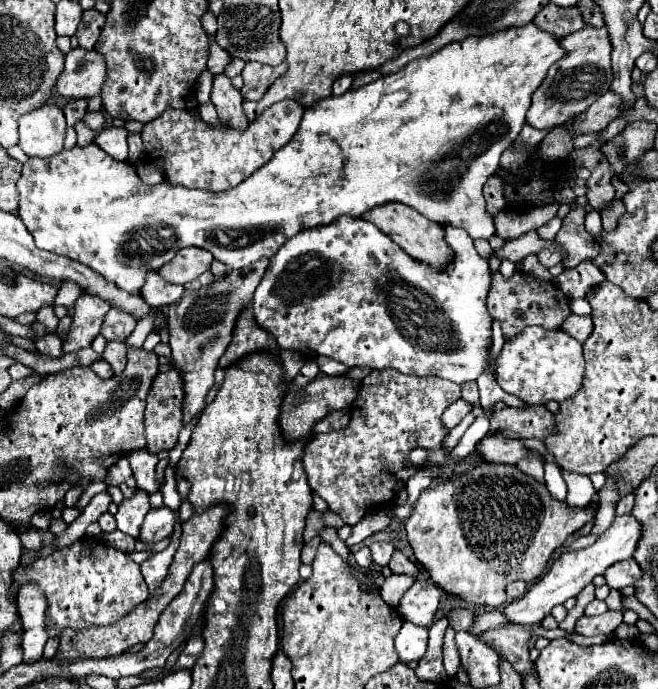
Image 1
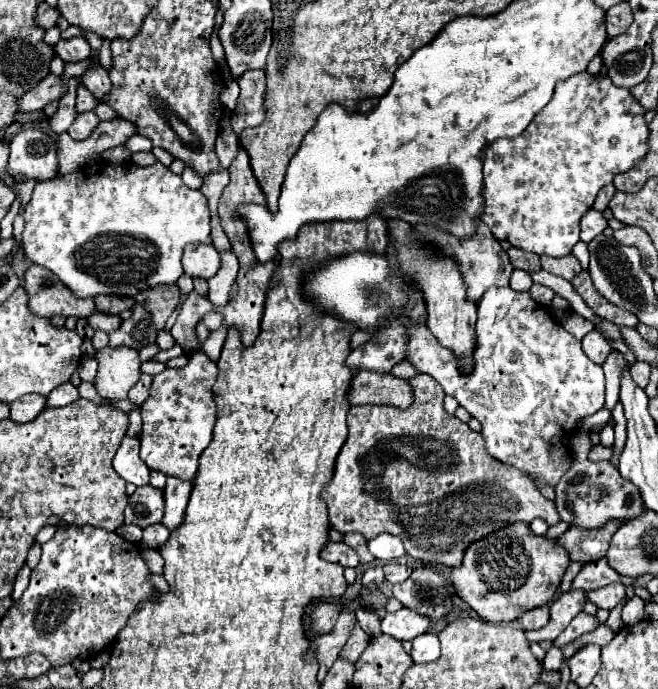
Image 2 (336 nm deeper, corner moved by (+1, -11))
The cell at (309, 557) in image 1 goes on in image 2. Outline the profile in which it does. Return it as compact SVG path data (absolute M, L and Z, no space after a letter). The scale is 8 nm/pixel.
M327 542L325 548L321 550L321 558L327 560L327 562L337 562L343 568L347 568L347 566L355 568L355 566L359 566L357 554L349 546L345 546L341 542Z

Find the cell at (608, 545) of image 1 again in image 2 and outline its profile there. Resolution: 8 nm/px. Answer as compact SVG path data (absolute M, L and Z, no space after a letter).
M599 558L599 560L583 564L581 572L575 576L575 580L571 584L571 590L593 592L611 582L623 582L623 578L607 564L607 558Z

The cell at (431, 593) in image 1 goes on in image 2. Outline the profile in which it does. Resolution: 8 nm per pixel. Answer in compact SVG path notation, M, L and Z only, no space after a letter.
M403 606L399 612L387 614L381 620L381 630L383 630L383 634L389 634L403 642L403 640L413 640L419 634L425 634L429 624L431 622L427 616L421 616L421 614L413 612L411 608Z

